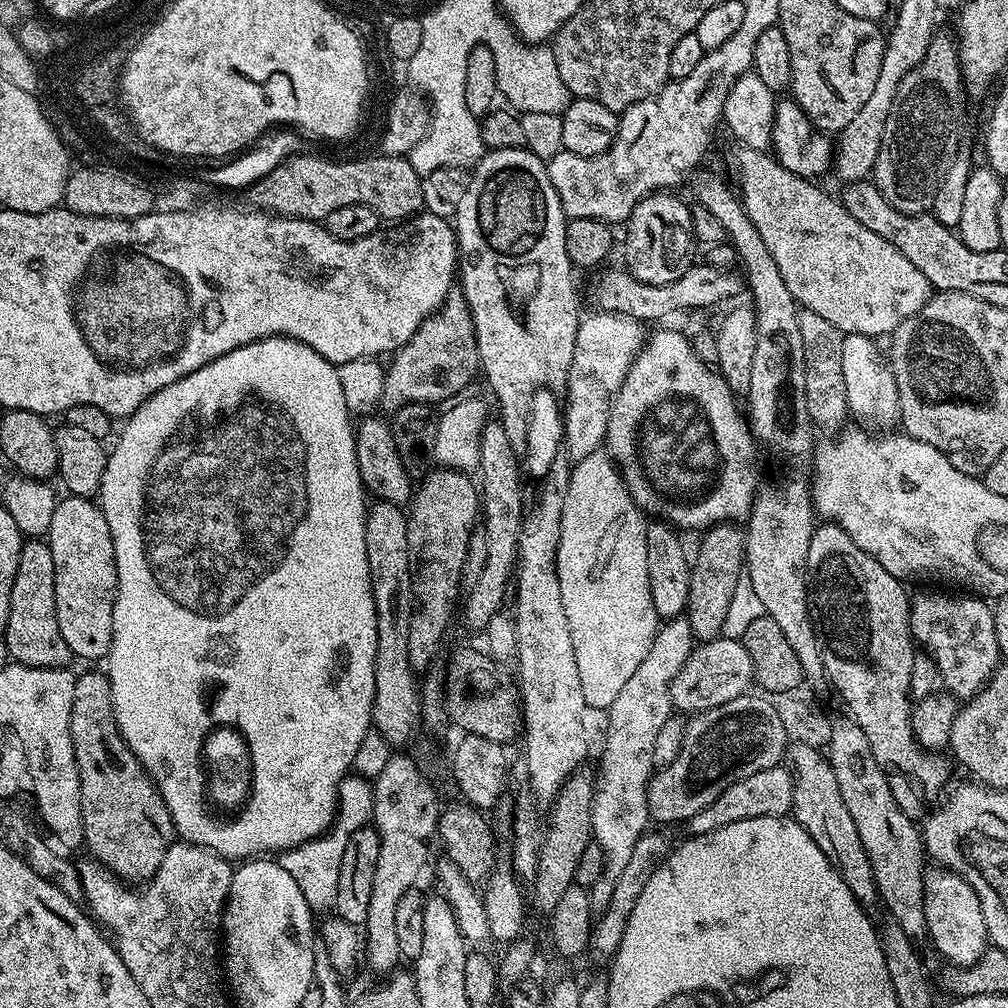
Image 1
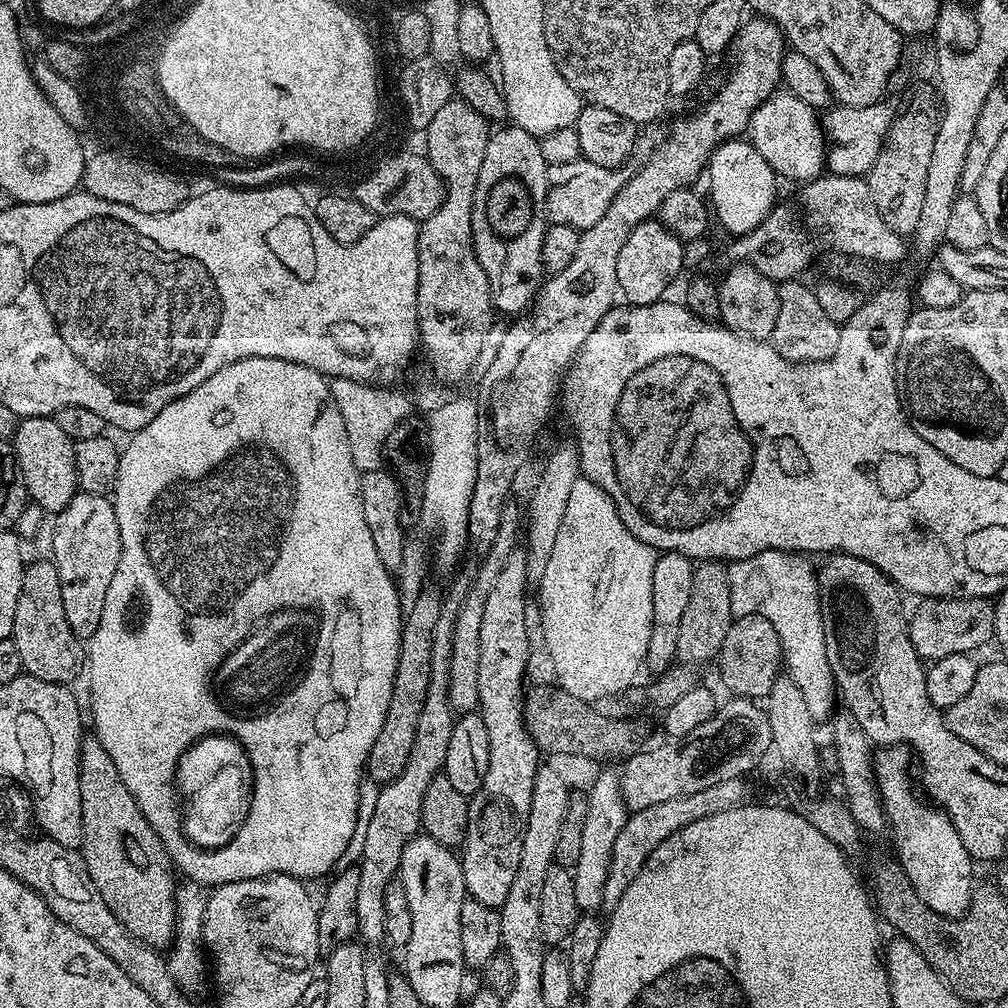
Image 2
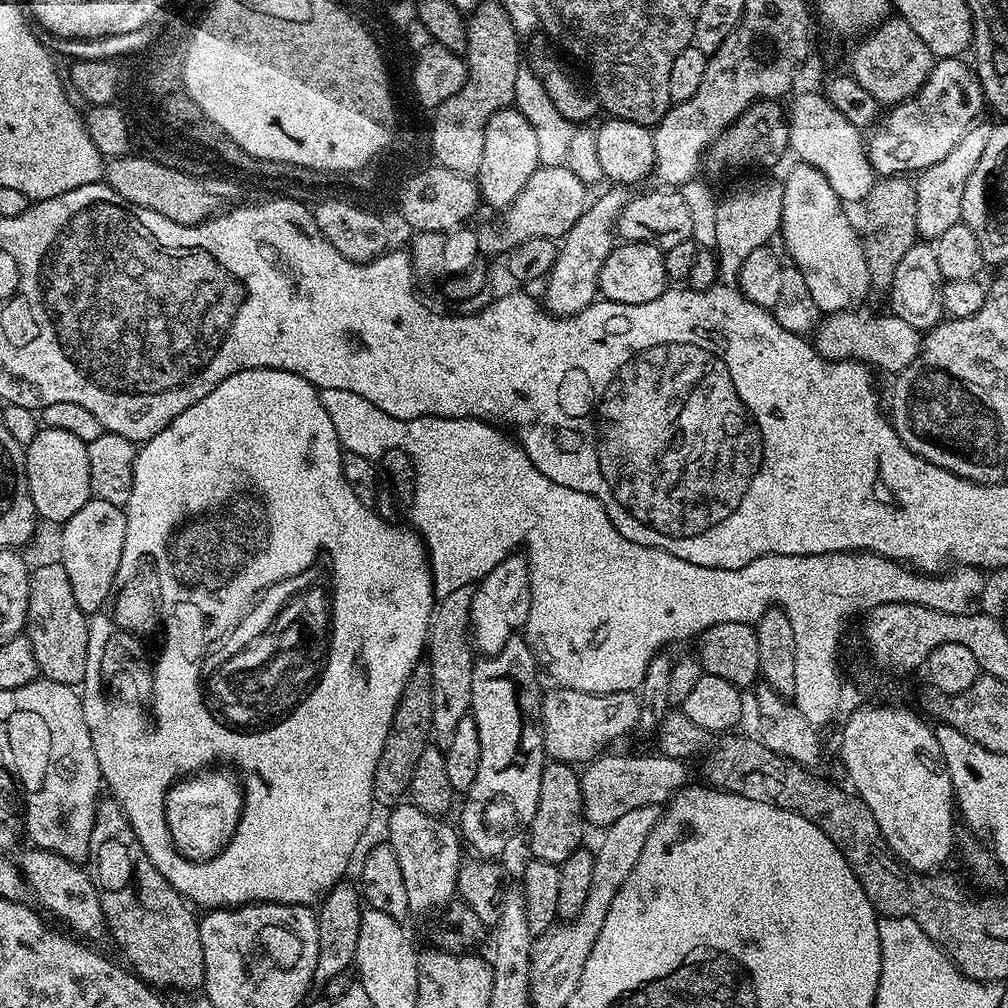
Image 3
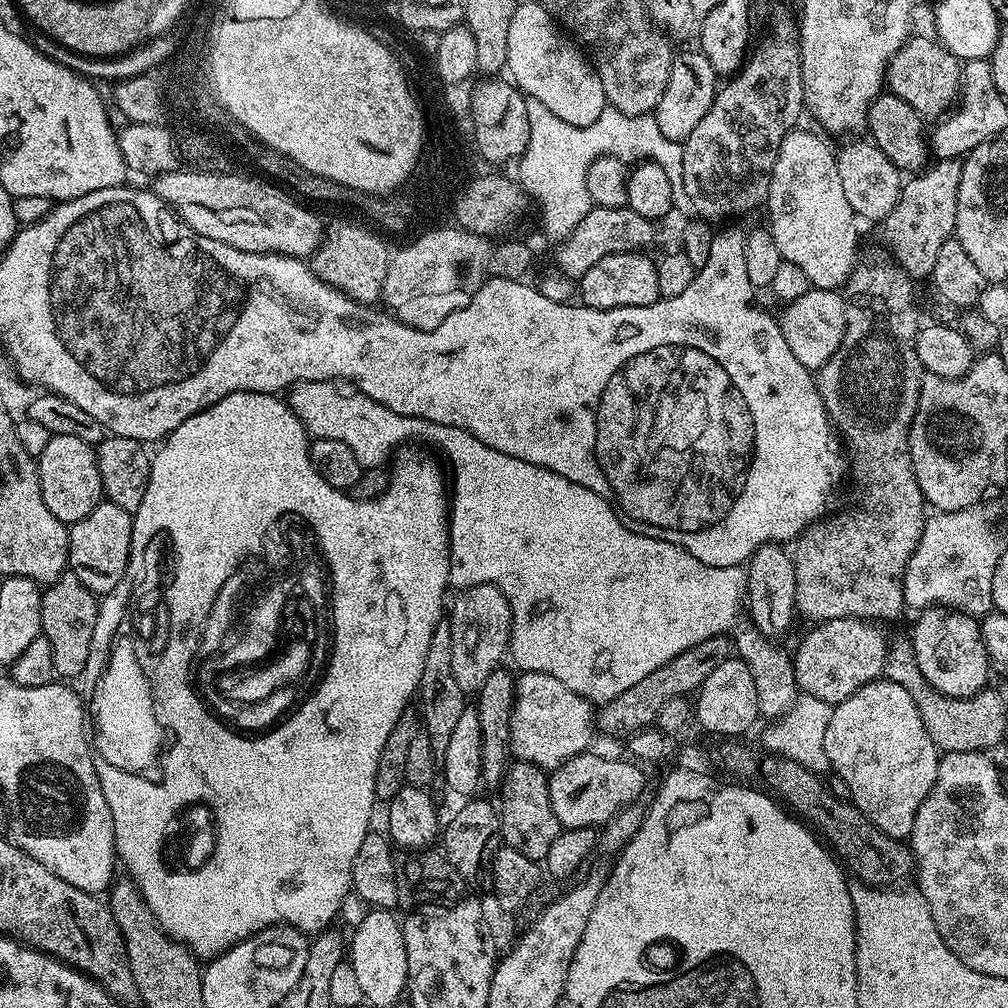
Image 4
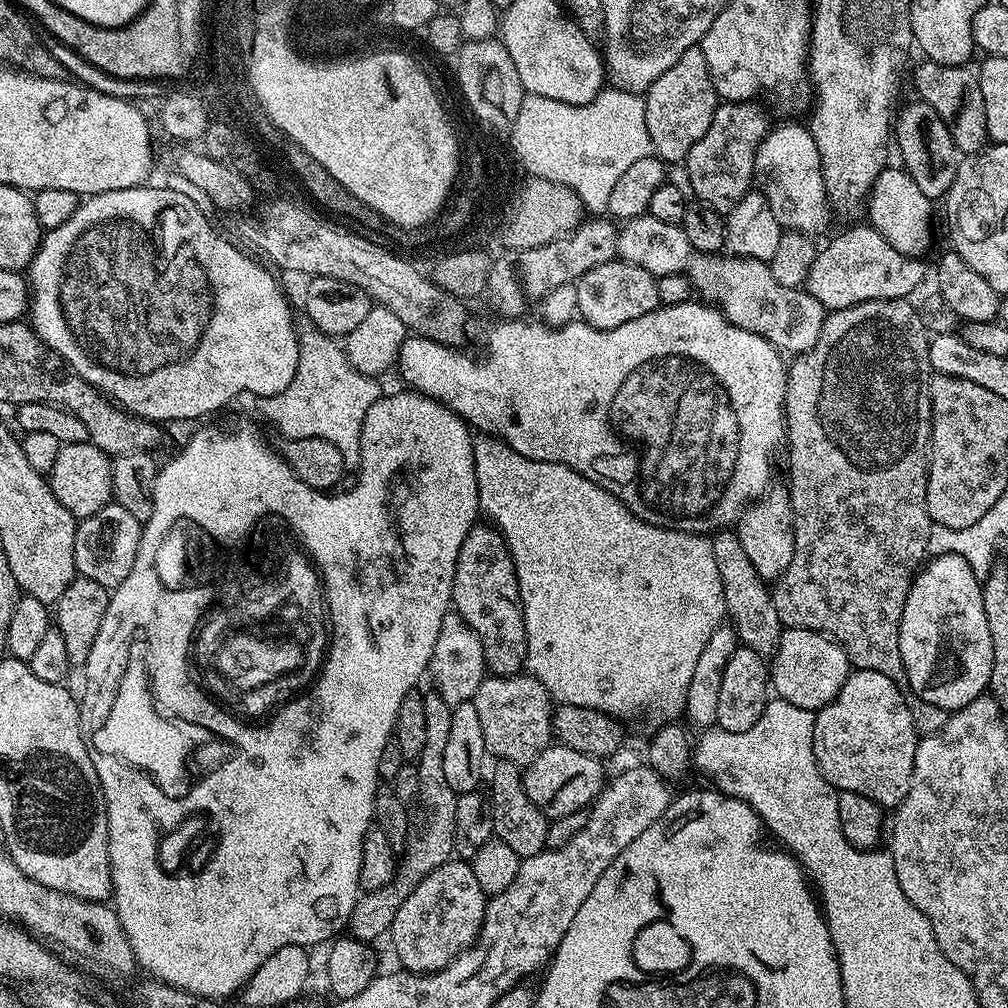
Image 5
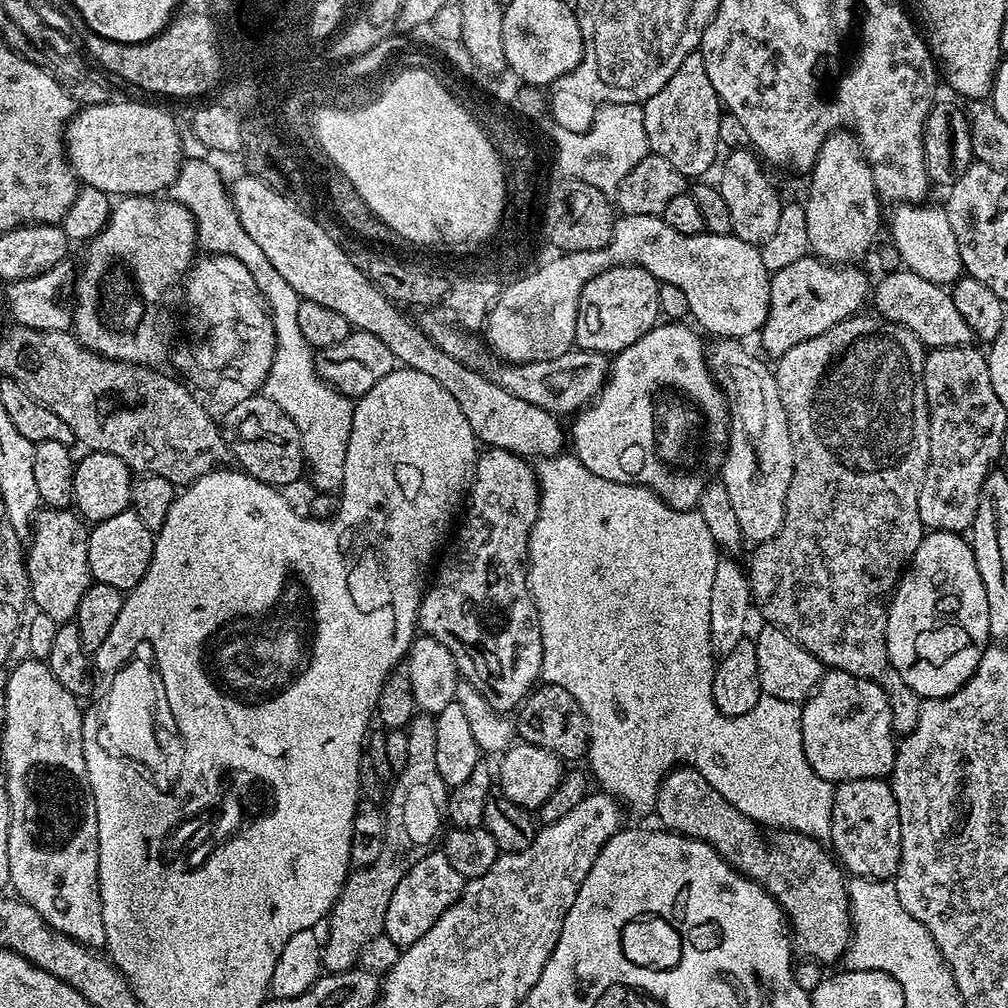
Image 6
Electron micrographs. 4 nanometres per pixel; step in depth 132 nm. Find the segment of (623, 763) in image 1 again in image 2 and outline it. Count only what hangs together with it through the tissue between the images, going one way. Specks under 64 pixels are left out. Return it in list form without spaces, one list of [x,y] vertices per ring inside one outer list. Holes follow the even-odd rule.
[[[603,769],[586,795],[587,812],[582,826],[581,853],[572,873],[575,878],[574,898],[578,906],[581,911],[594,912],[603,907],[602,890],[605,889],[606,875],[609,874],[615,839],[628,821],[630,813],[622,798],[617,771]]]

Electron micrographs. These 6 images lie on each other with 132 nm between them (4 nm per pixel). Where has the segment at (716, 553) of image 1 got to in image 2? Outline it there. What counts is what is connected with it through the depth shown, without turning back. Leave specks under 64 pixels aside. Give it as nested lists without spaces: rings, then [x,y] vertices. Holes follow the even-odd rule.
[[[705,560],[694,567],[694,586],[690,586],[690,598],[678,629],[677,661],[685,666],[708,664],[719,657],[722,642],[733,622],[730,606],[730,582],[727,567],[719,560]]]

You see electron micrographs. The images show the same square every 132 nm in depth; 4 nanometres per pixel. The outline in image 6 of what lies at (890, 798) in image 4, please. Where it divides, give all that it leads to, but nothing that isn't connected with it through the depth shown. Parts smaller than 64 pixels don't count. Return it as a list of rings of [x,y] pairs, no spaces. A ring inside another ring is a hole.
[[[828,670],[820,679],[817,688],[812,691],[812,695],[803,701],[800,713],[802,714],[802,746],[806,750],[806,762],[810,762],[814,774],[829,782],[858,778],[879,780],[891,777],[892,767],[896,761],[898,740],[892,731],[892,711],[889,709],[888,697],[883,688],[854,674]]]

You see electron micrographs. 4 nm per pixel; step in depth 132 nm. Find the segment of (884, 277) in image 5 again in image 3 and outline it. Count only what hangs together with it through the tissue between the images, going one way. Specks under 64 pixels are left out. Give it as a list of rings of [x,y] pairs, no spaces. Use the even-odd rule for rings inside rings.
[[[977,122],[966,134],[962,134],[958,146],[942,158],[942,162],[934,162],[934,166],[924,168],[915,177],[916,185],[916,230],[925,241],[936,241],[950,226],[961,223],[962,194],[966,194],[966,182],[970,182],[970,174],[974,174],[974,166],[982,162],[982,153],[990,143],[993,130],[991,123]]]

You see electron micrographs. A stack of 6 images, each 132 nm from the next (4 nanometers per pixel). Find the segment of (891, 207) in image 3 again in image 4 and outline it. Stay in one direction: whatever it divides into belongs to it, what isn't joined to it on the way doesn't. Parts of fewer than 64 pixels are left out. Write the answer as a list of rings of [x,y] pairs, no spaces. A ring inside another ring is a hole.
[[[888,258],[856,266],[846,283],[844,337],[838,350],[834,350],[832,357],[815,373],[828,419],[842,437],[850,457],[851,479],[852,476],[856,479],[864,493],[857,508],[825,515],[794,541],[796,610],[801,617],[812,620],[808,622],[834,618],[885,622],[906,608],[904,571],[922,538],[926,519],[926,501],[912,465],[912,419],[916,417],[920,384],[926,375],[916,353],[916,335],[920,333],[922,319],[916,309],[912,284],[913,277]]]

